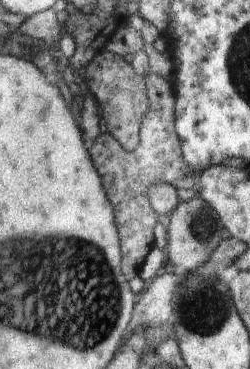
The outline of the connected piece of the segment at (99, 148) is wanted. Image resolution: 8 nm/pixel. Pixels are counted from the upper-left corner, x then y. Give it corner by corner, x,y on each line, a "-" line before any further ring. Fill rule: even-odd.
150,72
147,77
148,95
150,96
150,109
142,121
139,129
140,143
134,151
125,150
118,140
103,130
101,137
92,147
92,155
99,168
100,175
104,175
104,187
108,187
108,199
115,210
116,223
120,223
119,238
124,239
124,275
128,279
136,277
144,265
144,257
154,247
154,225
158,221
155,208
146,195
147,189
154,184
170,184
175,187
174,179
180,177
179,189
188,189
194,185
194,173
184,163
180,153
178,132
174,129
174,93
172,85
164,76

